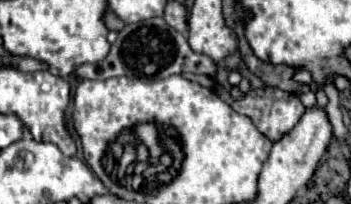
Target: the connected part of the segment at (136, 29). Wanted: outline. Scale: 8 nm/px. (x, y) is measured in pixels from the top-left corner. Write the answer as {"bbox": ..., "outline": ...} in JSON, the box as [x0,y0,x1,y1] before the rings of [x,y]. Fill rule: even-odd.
{"bbox":[74,18,216,80],"outline":[[[150,18],[146,22],[126,24],[120,32],[116,42],[110,46],[108,56],[98,64],[82,64],[76,66],[74,76],[76,78],[90,78],[90,80],[108,80],[112,76],[130,76],[140,80],[162,80],[172,74],[204,74],[212,76],[216,74],[216,64],[202,54],[196,54],[190,46],[184,34],[170,28],[162,18]]]}

